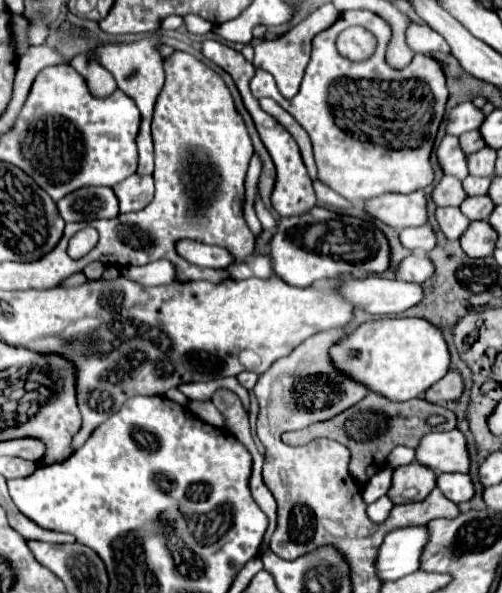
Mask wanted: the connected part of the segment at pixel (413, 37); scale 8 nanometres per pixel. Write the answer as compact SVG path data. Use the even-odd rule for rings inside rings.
M411 23L407 29L407 43L415 53L433 53L433 51L451 53L447 41L429 25Z

